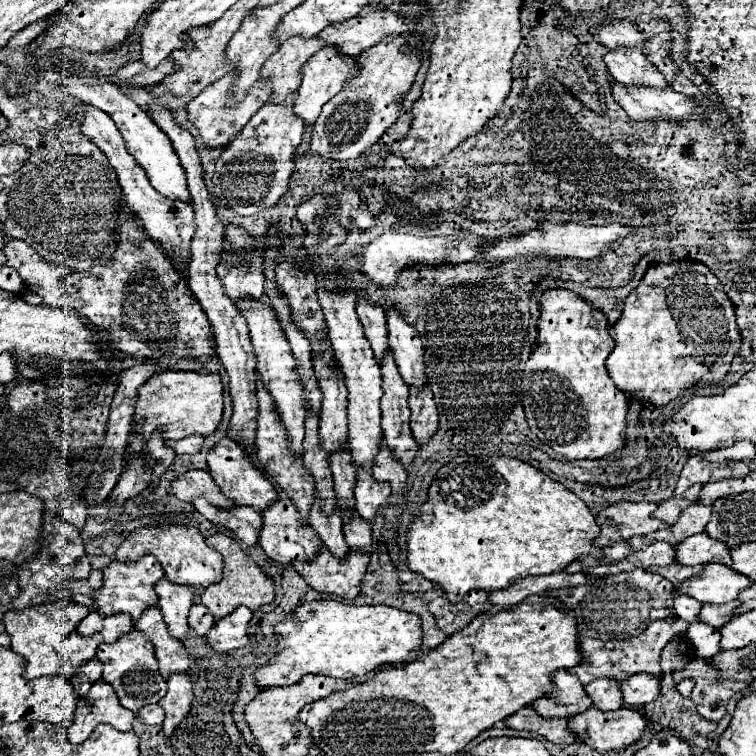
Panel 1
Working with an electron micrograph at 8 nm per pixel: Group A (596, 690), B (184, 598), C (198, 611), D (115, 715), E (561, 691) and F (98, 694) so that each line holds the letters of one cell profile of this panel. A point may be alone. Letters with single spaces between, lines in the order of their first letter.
A
B
C
D F
E

